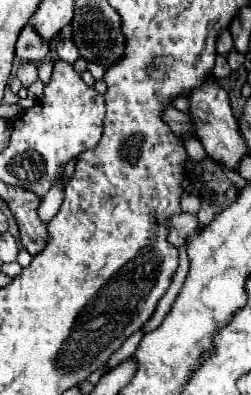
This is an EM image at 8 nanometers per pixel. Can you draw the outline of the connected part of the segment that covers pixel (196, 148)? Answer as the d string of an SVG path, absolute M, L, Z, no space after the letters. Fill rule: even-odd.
M185 137L185 139L183 139L183 143L185 143L185 149L187 149L189 159L193 159L195 163L201 163L201 161L207 157L207 153L205 153L203 145L201 145L195 137Z

